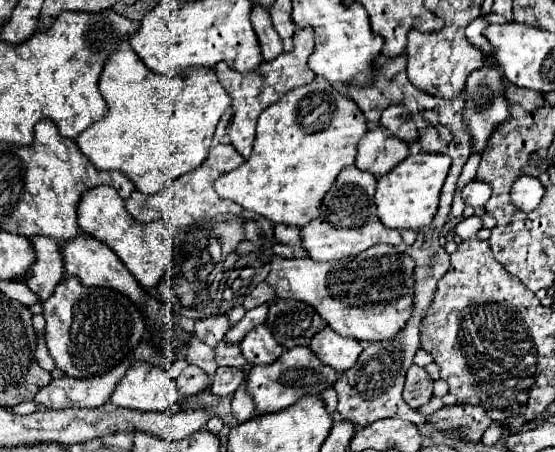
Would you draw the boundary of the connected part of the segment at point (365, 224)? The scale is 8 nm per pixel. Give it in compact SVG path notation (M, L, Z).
M354 165L340 171L332 191L326 195L322 203L320 217L300 229L302 247L310 253L310 259L334 261L334 259L354 257L376 243L386 243L386 245L402 243L400 231L384 227L382 221L378 219L374 205L374 191L376 191L376 177L370 175L368 171L360 171Z

